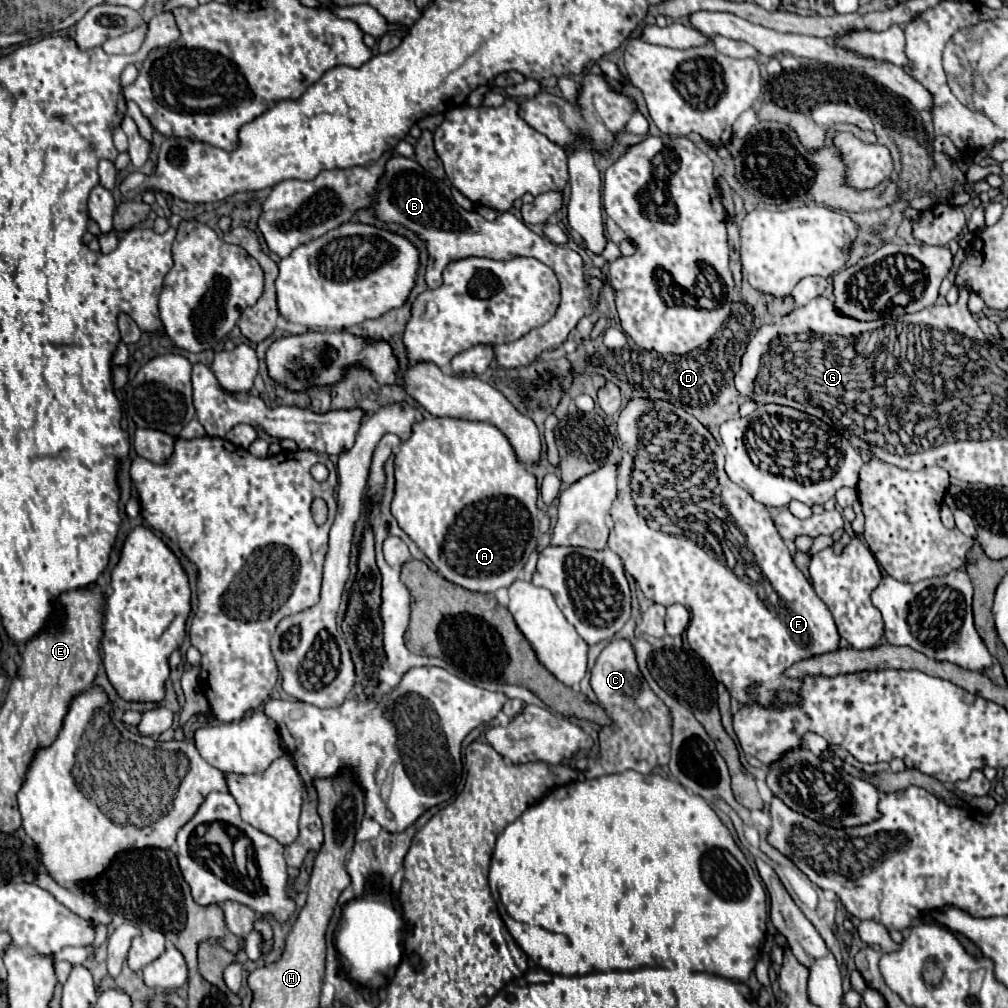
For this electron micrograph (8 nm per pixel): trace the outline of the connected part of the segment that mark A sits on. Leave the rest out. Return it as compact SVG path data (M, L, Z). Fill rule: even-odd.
M424 418L422 422L416 422L412 426L412 436L402 444L400 452L396 454L394 460L394 476L396 476L396 490L392 498L392 516L396 518L398 526L414 540L414 544L426 554L426 558L436 566L436 572L444 576L448 582L462 586L472 592L496 592L502 586L510 586L522 572L528 556L534 552L540 530L538 530L538 508L536 508L536 498L538 498L538 488L536 488L536 478L526 470L524 464L518 462L510 442L506 436L492 424L488 422L468 422L468 420L456 420L456 418Z

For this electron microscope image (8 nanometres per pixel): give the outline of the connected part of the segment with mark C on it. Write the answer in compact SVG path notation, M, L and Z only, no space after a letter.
M614 638L596 658L590 672L590 686L598 698L598 704L606 710L612 724L602 726L598 732L600 758L580 760L576 768L586 778L618 774L624 770L636 770L640 774L650 774L656 766L664 766L670 760L670 740L672 740L672 716L666 704L652 692L648 682L636 664L636 652L630 640Z

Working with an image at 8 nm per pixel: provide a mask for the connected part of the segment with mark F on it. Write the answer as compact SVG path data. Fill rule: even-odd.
M630 400L620 412L618 434L624 444L624 460L618 468L618 498L612 506L614 526L610 530L610 548L622 558L626 572L634 576L644 596L652 602L662 606L680 602L690 610L686 640L710 664L714 678L728 688L736 702L770 708L776 706L780 690L800 696L802 680L788 680L784 670L808 656L838 650L840 634L828 606L816 596L808 578L794 566L790 550L778 530L774 530L766 506L726 476L724 452L714 436L692 414L668 404L668 400ZM672 458L710 458L714 466L710 474L712 484L702 482L702 490L692 482L686 484L682 474L676 476L676 464L670 464ZM712 548L722 552L722 558L710 556L708 550Z

